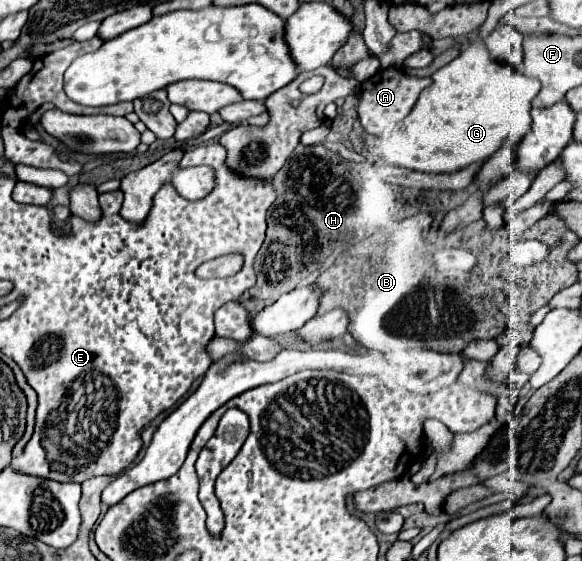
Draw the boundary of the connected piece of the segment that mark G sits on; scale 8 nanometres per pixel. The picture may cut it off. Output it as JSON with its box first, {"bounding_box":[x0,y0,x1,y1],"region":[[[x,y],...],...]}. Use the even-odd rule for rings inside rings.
{"bounding_box":[376,18,540,174],"region":[[[488,18],[486,24],[482,24],[482,28],[480,28],[478,40],[474,40],[466,50],[462,50],[458,58],[454,58],[452,62],[448,62],[446,66],[442,66],[440,70],[436,70],[432,74],[432,84],[422,90],[412,112],[402,122],[404,130],[396,134],[394,144],[390,144],[390,148],[388,148],[388,144],[384,146],[384,142],[378,142],[376,154],[386,164],[394,164],[394,166],[410,168],[410,170],[420,170],[420,172],[430,172],[430,174],[456,172],[456,170],[462,170],[478,160],[488,160],[502,146],[502,142],[508,138],[512,128],[519,130],[521,140],[530,131],[531,102],[536,96],[536,92],[540,90],[540,82],[524,76],[522,72],[518,72],[510,64],[500,64],[490,58],[486,44],[484,44],[484,38],[492,32],[494,24],[496,22],[492,22]]]}

